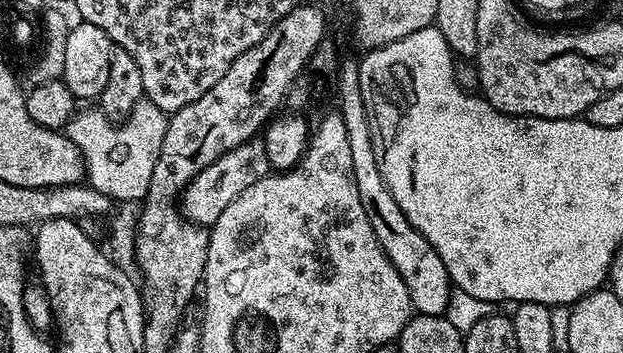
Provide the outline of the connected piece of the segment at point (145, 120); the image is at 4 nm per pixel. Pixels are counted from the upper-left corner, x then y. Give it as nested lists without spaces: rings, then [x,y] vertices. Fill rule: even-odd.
[[[144,101],[136,105],[129,118],[116,125],[106,119],[103,112],[98,109],[82,111],[71,116],[65,134],[74,141],[77,149],[83,154],[84,168],[93,175],[111,175],[101,183],[101,188],[107,187],[107,196],[113,201],[146,199],[145,185],[153,181],[153,165],[157,165],[161,141],[165,141],[168,112]]]

